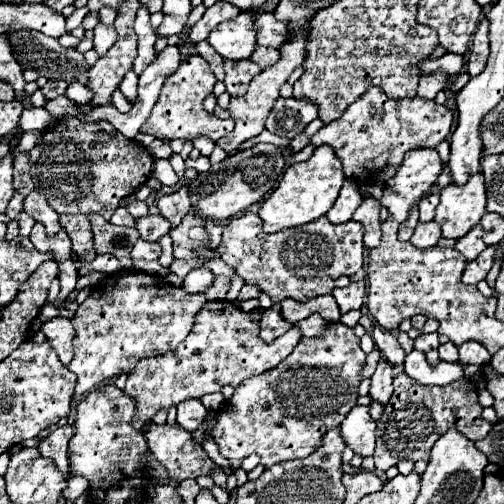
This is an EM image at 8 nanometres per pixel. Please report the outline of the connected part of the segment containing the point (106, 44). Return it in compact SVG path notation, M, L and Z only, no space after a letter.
M97 24L95 26L95 38L93 38L93 42L95 42L95 52L99 54L99 56L103 56L113 44L115 44L115 40L117 40L117 32L115 32L115 28L113 28L113 24Z

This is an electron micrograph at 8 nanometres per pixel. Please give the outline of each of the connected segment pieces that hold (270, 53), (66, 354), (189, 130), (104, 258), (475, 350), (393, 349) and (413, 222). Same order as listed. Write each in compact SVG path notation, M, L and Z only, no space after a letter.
M257 46L257 50L253 52L253 56L251 56L251 60L253 62L257 62L261 68L267 68L267 66L271 66L271 64L275 64L277 60L279 60L279 50L275 50L275 48L265 48L265 46Z
M53 318L41 326L41 330L47 336L47 342L55 348L59 360L67 366L73 358L73 338L75 338L75 328L71 320L67 318Z
M197 54L191 56L191 60L183 62L179 70L165 80L159 100L153 106L147 122L141 126L141 132L151 134L161 140L175 140L175 138L193 140L195 136L205 134L213 142L217 142L219 138L227 136L233 130L233 120L221 120L215 114L205 112L203 108L203 100L213 92L213 84L215 84L215 76L209 70L209 64Z
M110 254L97 255L95 262L90 262L87 266L79 270L79 275L84 276L92 270L99 271L106 275L113 274L112 271L114 272L117 269L118 263L118 259L114 256L110 257Z
M467 342L459 348L459 364L463 364L463 366L467 366L467 364L483 366L483 364L489 364L489 360L491 360L489 352L479 342Z
M375 326L373 328L373 340L377 350L393 364L393 366L401 366L405 360L405 350L399 346L397 338L391 332L385 332L383 328Z
M413 206L409 218L399 226L399 240L409 240L411 238L413 230L417 226L417 220L419 220L419 210L417 210L417 206Z

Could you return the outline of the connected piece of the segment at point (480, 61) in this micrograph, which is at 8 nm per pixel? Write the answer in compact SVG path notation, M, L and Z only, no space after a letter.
M483 20L477 26L477 32L473 36L473 46L471 46L471 54L467 58L467 72L469 76L479 76L479 72L483 72L485 64L487 64L487 56L489 56L489 40L487 40L487 32L489 32L489 22Z

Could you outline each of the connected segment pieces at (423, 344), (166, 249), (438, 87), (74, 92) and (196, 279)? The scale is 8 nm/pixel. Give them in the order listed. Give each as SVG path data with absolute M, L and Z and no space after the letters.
M433 332L433 334L423 334L423 336L419 336L417 340L415 340L415 350L419 350L419 352L429 352L429 350L437 350L437 346L439 346L439 336L437 336L437 332Z
M163 236L161 240L159 240L159 244L161 244L162 253L159 256L159 264L163 266L163 268L169 268L171 266L171 262L173 262L173 252L171 252L171 238L169 236Z
M433 72L428 75L421 75L419 80L417 96L421 98L435 98L437 92L444 90L447 86L447 76L442 72Z
M69 84L65 96L75 100L77 104L89 104L93 100L93 92L87 86L83 86L83 84Z
M195 268L183 278L183 288L185 292L191 292L191 294L203 294L209 286L213 286L213 280L215 280L215 274L211 270Z

